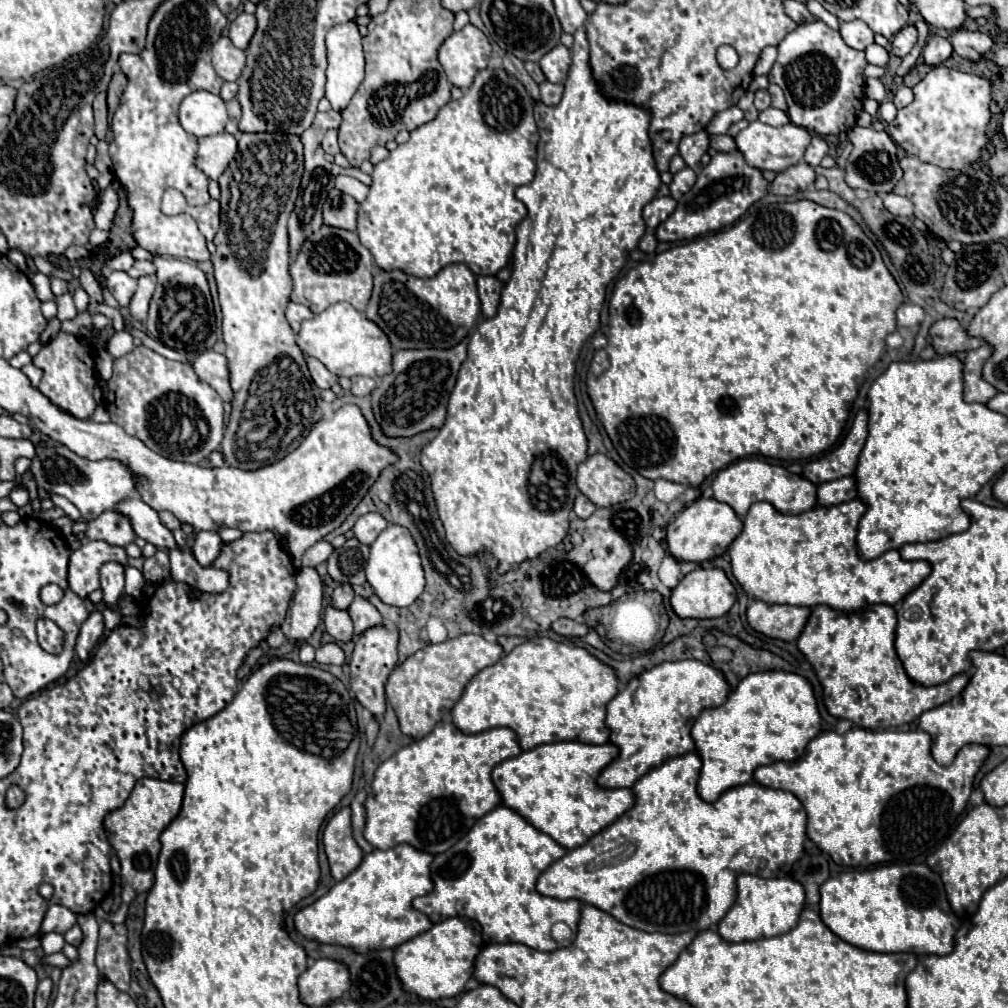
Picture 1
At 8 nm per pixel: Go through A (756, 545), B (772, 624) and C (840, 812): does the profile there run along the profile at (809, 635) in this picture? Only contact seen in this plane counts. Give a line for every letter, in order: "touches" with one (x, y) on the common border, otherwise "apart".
A: touches (853, 610)
B: touches (805, 624)
C: touches (878, 729)

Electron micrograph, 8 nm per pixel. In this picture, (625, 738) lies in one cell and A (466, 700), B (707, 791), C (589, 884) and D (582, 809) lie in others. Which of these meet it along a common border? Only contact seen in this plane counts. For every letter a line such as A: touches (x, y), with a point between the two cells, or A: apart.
A: touches (606, 714)
B: touches (701, 712)
C: touches (660, 765)
D: touches (606, 767)

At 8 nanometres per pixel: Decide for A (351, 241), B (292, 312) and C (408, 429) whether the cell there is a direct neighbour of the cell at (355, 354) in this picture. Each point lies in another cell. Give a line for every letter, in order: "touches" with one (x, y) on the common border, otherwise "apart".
A: touches (339, 302)
B: touches (302, 321)
C: touches (391, 367)

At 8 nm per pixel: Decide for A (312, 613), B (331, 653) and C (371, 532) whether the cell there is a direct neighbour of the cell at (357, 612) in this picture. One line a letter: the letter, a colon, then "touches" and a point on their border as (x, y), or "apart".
A: apart
B: apart
C: apart

